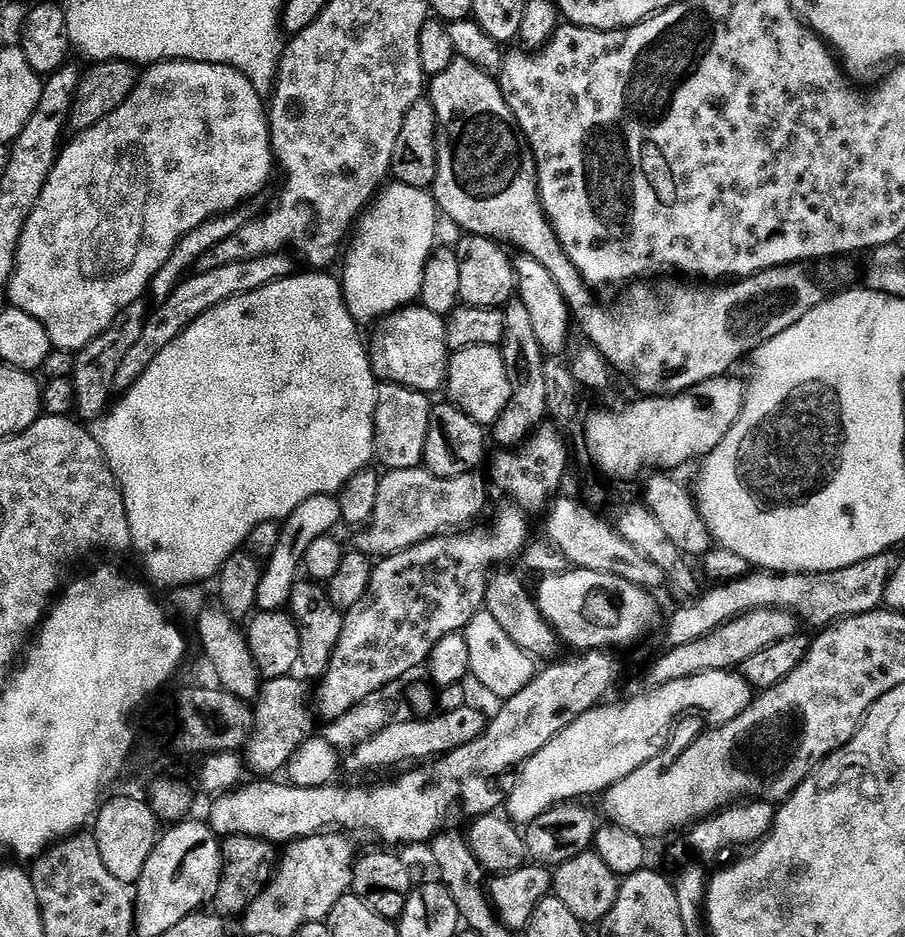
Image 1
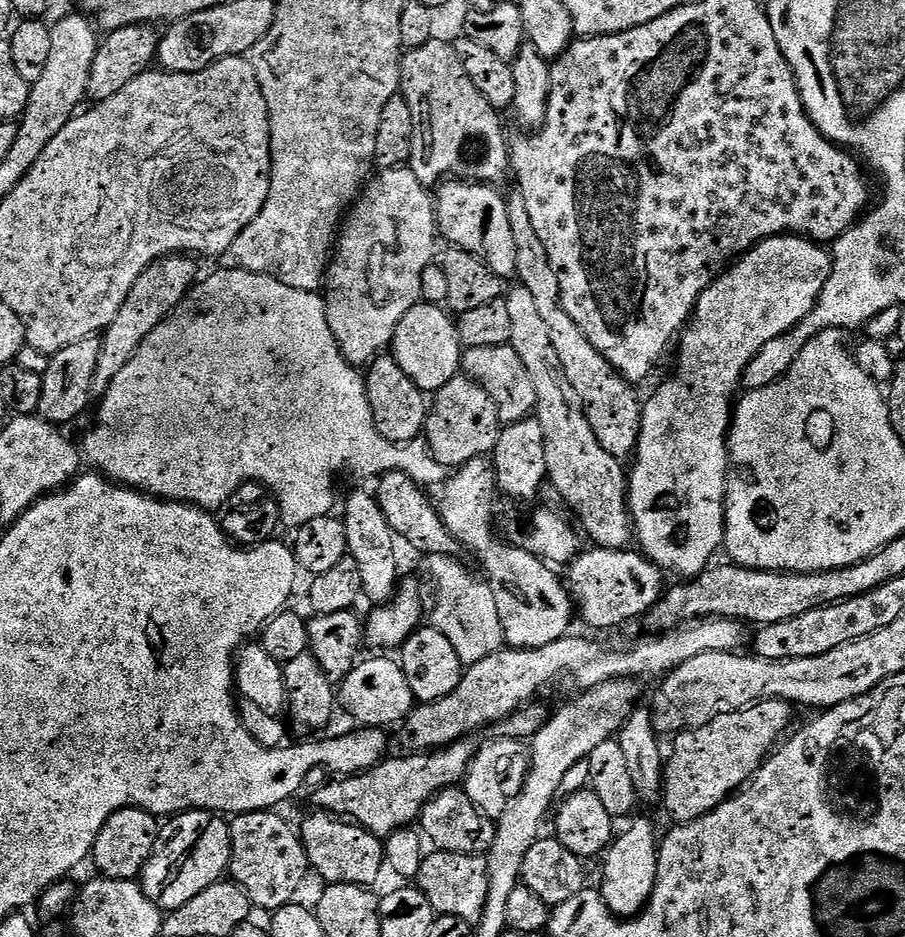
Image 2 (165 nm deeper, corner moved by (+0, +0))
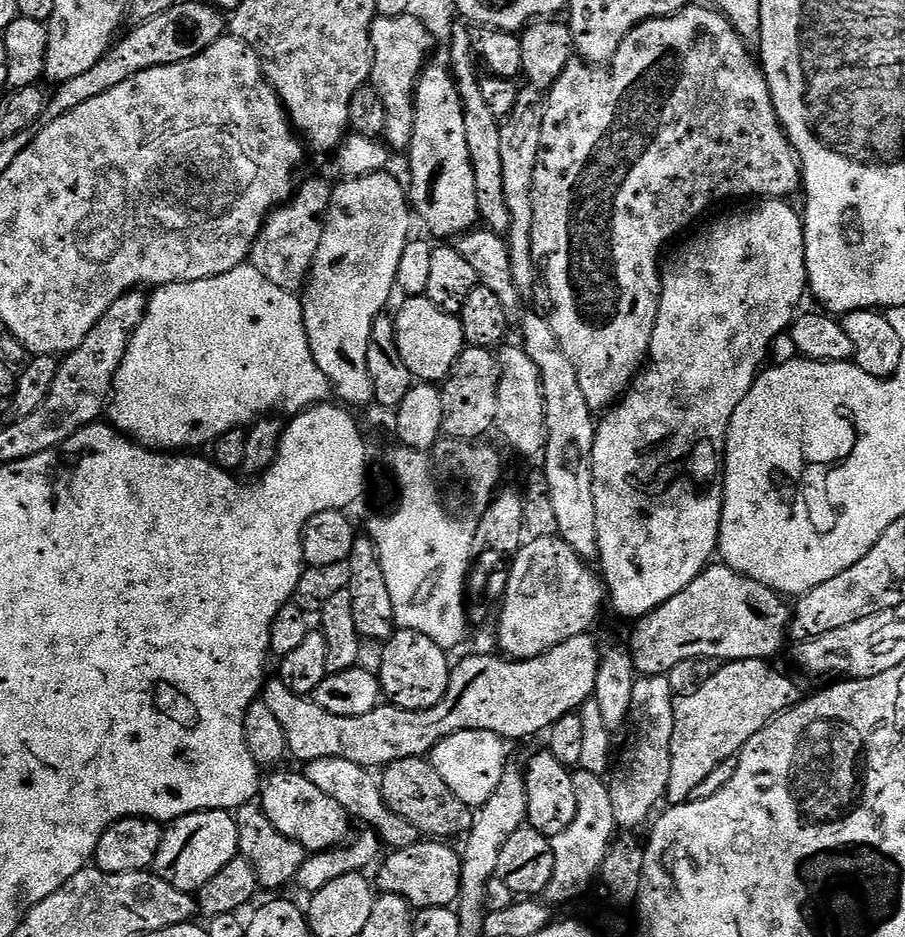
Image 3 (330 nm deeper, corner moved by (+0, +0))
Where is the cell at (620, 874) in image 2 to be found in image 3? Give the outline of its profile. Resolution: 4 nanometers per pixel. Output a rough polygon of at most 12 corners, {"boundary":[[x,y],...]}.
{"boundary":[[640,676],[632,761],[610,780],[620,830],[647,825],[668,795],[674,691]]}

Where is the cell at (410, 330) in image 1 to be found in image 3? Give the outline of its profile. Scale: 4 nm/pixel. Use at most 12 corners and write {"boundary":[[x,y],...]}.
{"boundary":[[424,294],[394,312],[398,354],[447,380],[466,347],[459,315]]}

